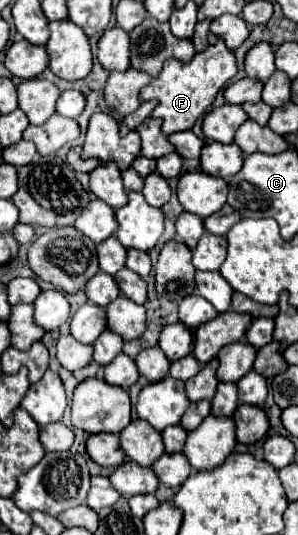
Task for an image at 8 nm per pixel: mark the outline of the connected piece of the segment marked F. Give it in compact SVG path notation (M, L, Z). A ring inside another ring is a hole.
M210 34L208 36L208 48L200 54L196 54L190 62L180 60L166 60L162 72L152 78L152 82L142 88L140 98L142 100L158 100L158 106L154 108L152 116L162 118L162 132L166 136L182 130L190 130L194 122L212 106L218 90L236 76L236 58L232 50L226 48L224 40Z

